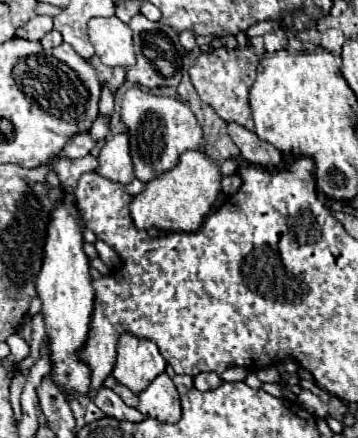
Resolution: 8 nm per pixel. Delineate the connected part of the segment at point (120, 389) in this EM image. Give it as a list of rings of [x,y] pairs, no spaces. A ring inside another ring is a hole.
[[[117,383],[117,385],[113,387],[113,391],[117,391],[117,395],[121,395],[121,399],[123,399],[125,403],[129,403],[129,407],[137,407],[137,395],[135,395],[131,389],[127,389],[125,385]]]

